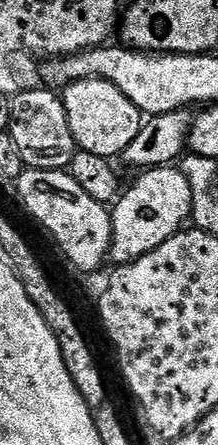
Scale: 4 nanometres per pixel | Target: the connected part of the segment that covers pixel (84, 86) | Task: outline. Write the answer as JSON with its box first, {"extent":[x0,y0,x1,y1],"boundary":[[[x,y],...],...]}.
{"extent":[61,80,145,160],"boundary":[[[77,80],[73,84],[62,87],[61,97],[65,104],[65,116],[69,116],[69,132],[73,132],[73,140],[79,150],[93,152],[93,156],[101,156],[112,160],[118,159],[129,148],[129,143],[141,132],[145,116],[109,80]]]}

